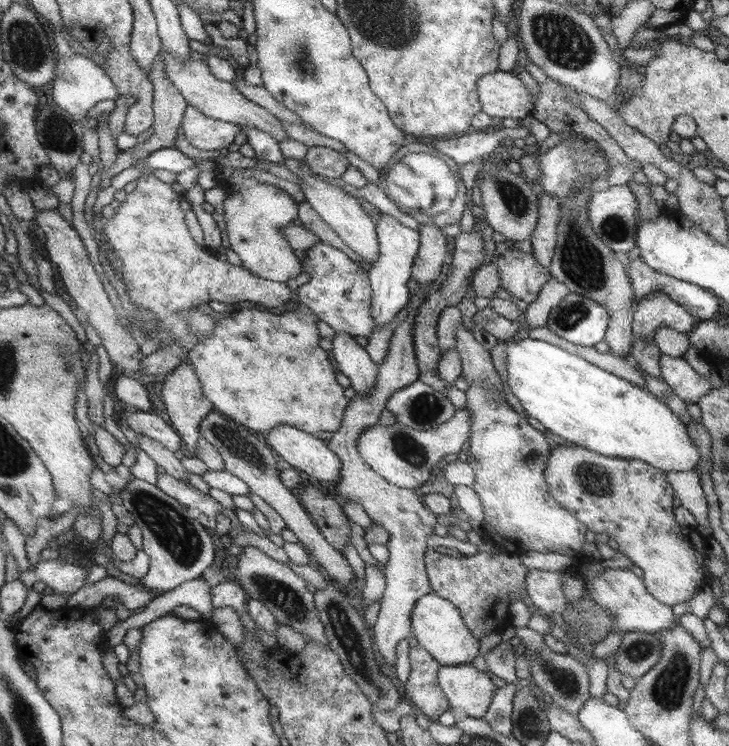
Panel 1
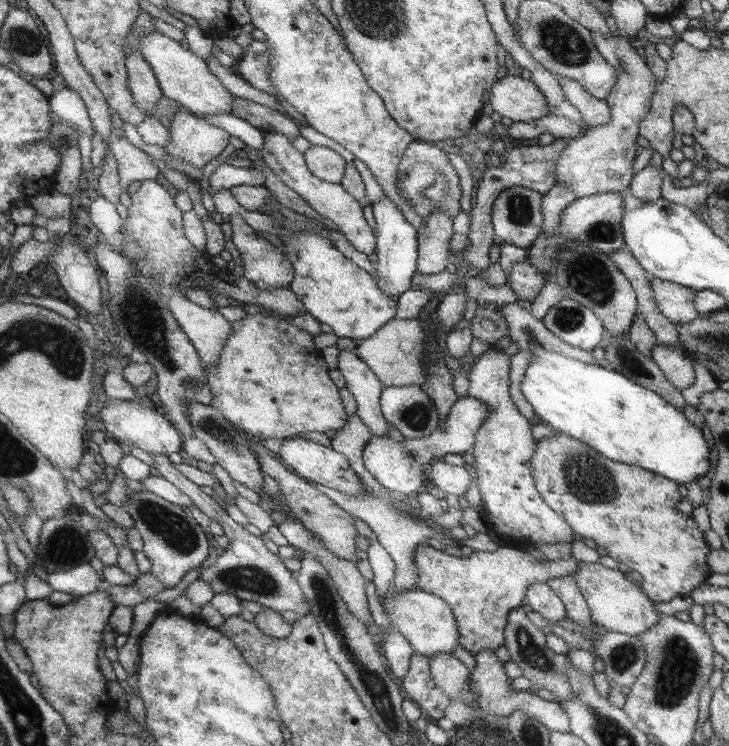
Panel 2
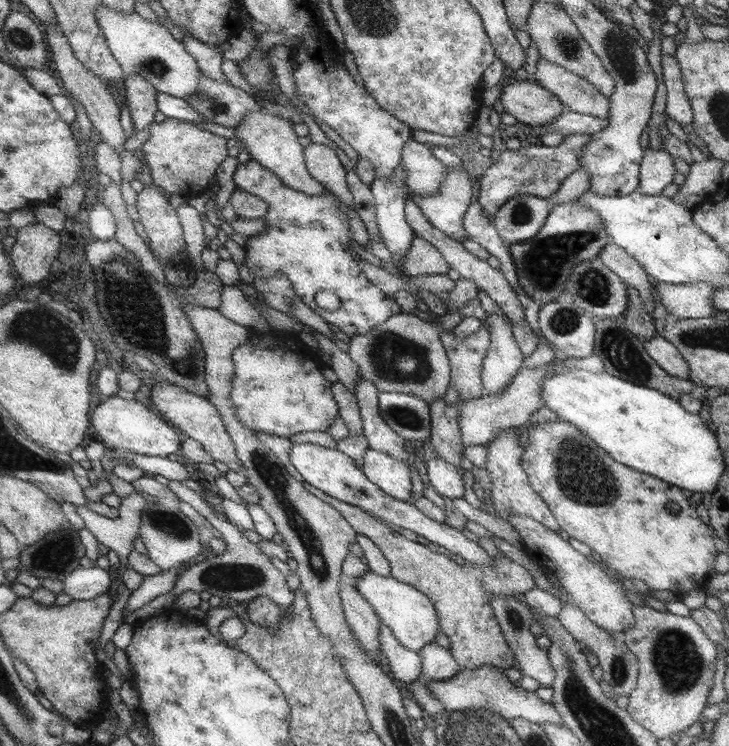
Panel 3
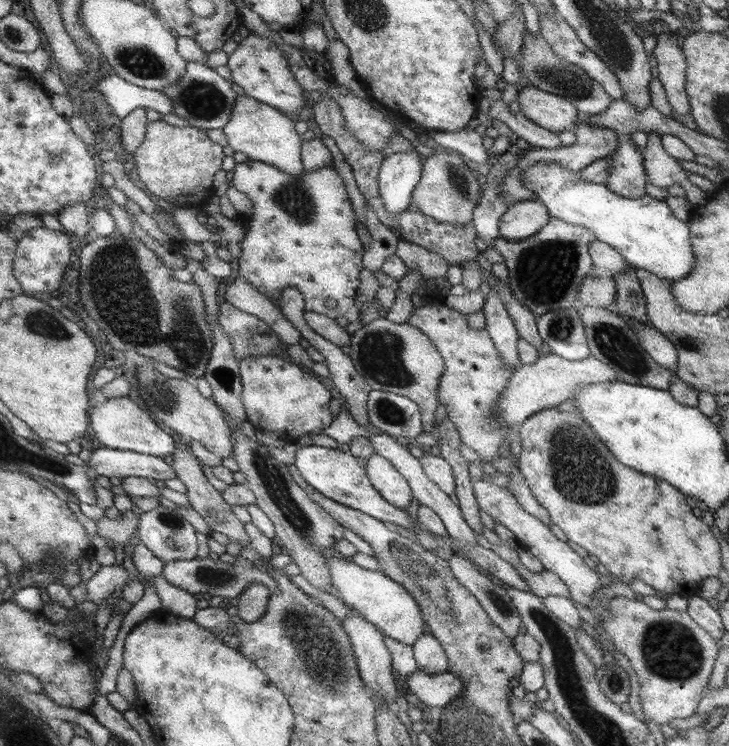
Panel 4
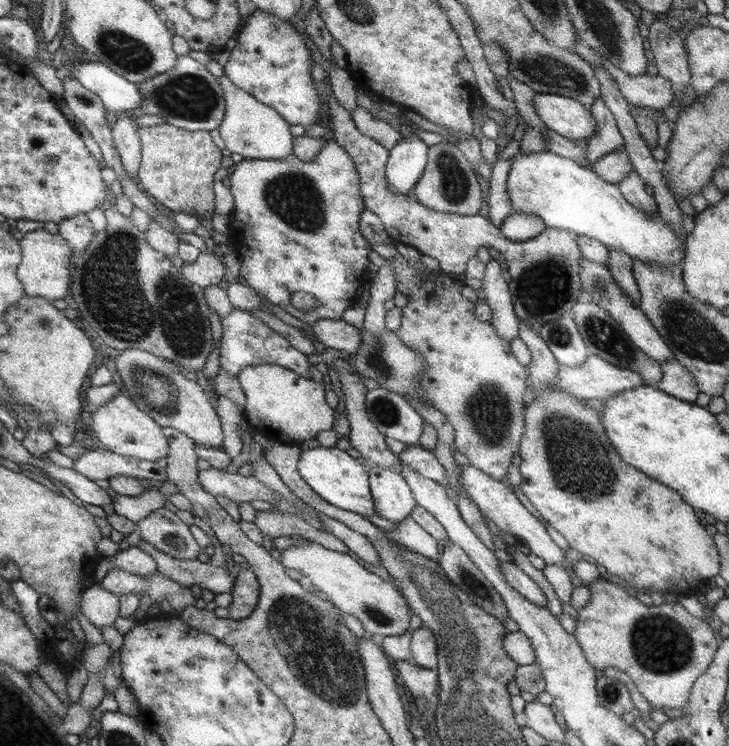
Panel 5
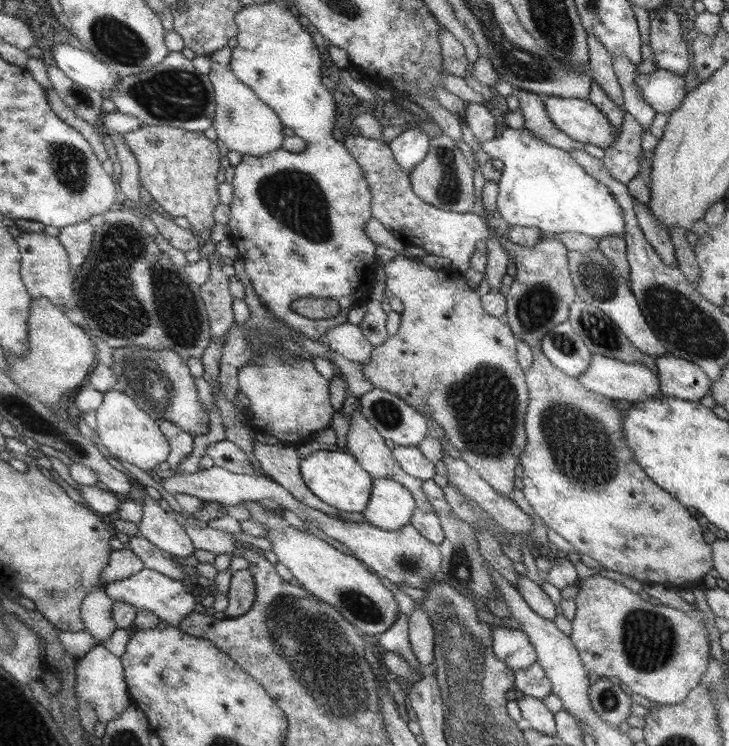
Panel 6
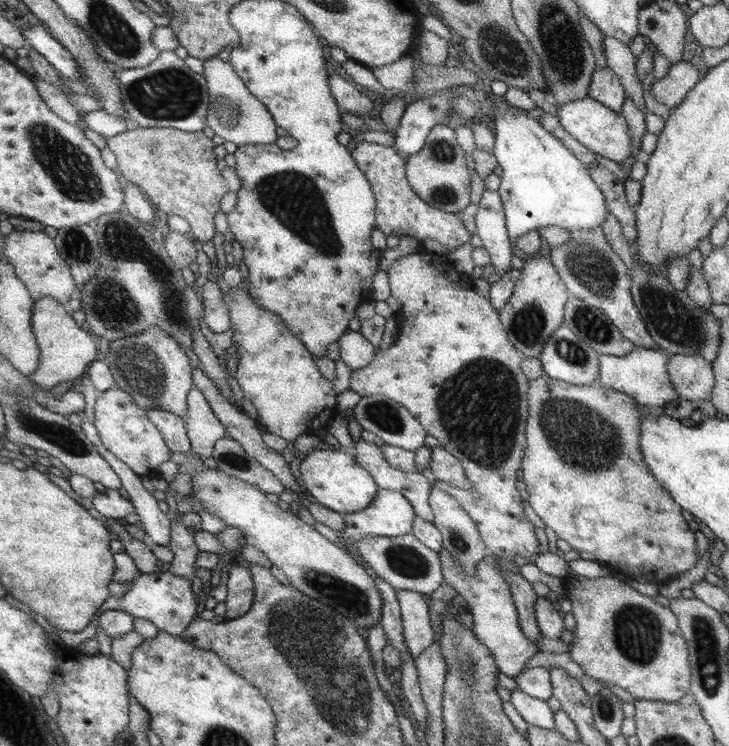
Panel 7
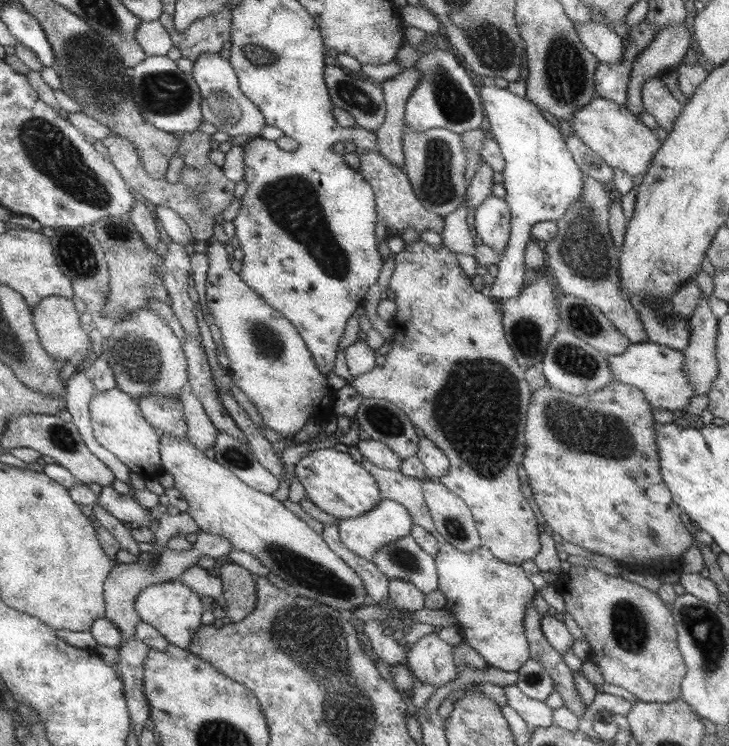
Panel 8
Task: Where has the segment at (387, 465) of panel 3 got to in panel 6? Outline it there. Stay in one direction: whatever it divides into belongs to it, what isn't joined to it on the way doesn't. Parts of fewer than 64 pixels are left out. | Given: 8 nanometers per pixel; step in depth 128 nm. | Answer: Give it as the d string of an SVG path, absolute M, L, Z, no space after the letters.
M388 478L374 479L372 484L372 494L368 500L367 508L360 513L363 520L379 530L399 530L402 526L411 522L415 499L409 491L401 486L399 482Z

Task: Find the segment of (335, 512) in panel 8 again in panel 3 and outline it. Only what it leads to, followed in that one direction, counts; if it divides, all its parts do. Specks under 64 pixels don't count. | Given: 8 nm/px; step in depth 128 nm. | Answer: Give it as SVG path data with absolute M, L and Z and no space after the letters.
M299 443L291 445L288 450L288 459L295 470L299 472L301 478L307 484L323 492L323 494L336 498L341 502L347 502L351 506L360 507L368 515L372 515L374 519L381 520L386 524L389 523L393 527L398 527L405 534L423 537L425 540L439 545L442 549L449 550L462 563L488 566L488 564L494 562L483 548L479 548L477 543L465 538L461 531L457 531L445 523L439 524L433 519L427 518L411 502L401 502L385 494L376 484L363 476L364 472L359 470L352 458L349 458L348 455L338 451L336 448L330 449L311 443Z

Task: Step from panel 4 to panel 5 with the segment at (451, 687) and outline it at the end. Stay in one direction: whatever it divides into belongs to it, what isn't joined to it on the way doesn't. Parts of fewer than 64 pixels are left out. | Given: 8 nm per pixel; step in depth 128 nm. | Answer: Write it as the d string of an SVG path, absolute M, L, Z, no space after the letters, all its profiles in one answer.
M402 660L393 661L393 668L414 698L423 697L431 704L435 702L435 696L438 694L435 669L424 669L410 661Z

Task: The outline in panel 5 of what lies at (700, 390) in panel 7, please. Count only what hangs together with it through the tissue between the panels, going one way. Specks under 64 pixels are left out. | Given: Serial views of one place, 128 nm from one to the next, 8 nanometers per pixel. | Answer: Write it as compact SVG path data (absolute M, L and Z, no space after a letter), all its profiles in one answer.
M671 359L661 363L660 369L661 378L654 384L655 388L672 398L681 399L681 402L695 403L700 392L694 376L682 364Z

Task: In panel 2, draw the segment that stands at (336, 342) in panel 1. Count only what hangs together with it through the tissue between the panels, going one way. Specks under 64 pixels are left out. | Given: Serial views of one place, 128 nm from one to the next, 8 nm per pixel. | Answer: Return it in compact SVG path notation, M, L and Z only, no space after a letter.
M339 350L336 369L357 403L355 417L371 430L372 436L386 436L388 422L380 412L382 384L352 350Z

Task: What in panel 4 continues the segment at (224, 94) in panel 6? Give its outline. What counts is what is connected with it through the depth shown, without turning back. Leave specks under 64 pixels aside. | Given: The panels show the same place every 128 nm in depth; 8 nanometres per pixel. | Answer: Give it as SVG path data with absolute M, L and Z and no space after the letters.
M237 95L227 119L222 126L227 142L227 149L231 153L242 152L252 161L269 163L281 169L284 173L295 175L297 178L305 172L300 161L301 135L293 129L294 118L283 114L272 106L247 95Z

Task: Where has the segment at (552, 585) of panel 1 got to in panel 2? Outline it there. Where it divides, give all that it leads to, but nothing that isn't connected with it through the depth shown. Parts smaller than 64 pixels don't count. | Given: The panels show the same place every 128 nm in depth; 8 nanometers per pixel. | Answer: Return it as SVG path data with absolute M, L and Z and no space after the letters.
M534 585L525 593L524 600L530 610L537 612L544 619L558 623L565 617L565 609L559 597L548 586Z

